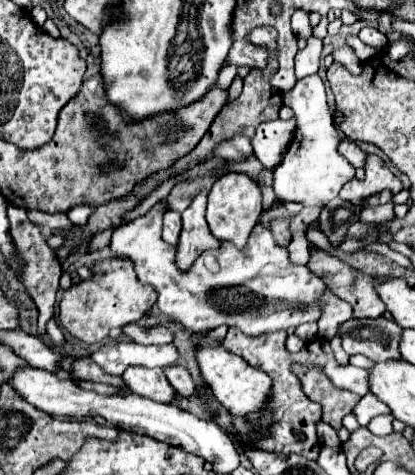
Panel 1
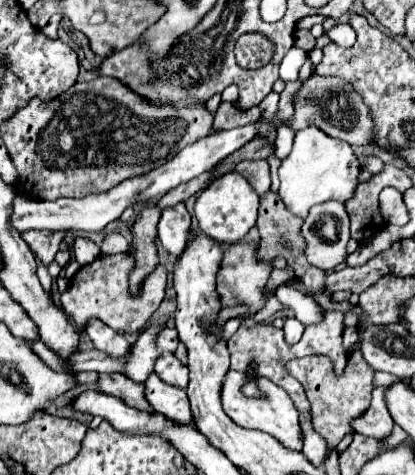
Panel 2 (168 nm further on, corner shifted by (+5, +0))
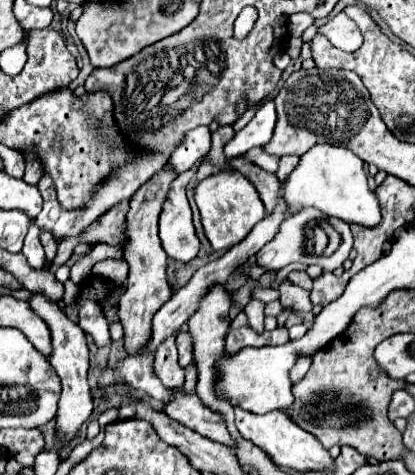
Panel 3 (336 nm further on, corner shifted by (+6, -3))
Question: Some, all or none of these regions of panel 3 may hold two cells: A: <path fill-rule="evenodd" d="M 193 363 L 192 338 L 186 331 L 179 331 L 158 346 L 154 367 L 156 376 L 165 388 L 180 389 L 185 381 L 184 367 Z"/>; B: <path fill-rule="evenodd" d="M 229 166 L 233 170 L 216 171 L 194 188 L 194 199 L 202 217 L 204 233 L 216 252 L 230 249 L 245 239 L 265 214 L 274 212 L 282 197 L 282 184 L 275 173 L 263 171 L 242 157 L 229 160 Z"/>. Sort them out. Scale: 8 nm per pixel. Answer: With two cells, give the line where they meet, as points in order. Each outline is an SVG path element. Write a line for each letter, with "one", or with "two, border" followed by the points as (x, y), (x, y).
A: two, border (176, 334), (174, 343), (178, 363), (183, 368)
B: two, border (233, 170), (236, 169), (241, 172), (255, 188), (265, 213)

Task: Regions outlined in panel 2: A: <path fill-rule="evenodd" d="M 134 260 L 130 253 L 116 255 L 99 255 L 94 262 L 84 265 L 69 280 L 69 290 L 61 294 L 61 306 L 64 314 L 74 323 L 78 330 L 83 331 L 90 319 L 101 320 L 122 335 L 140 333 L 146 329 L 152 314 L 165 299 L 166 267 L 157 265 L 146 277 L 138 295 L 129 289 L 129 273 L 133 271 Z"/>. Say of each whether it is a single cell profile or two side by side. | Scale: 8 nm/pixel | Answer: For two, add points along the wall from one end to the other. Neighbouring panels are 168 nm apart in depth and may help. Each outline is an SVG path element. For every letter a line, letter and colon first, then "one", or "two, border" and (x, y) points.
A: one

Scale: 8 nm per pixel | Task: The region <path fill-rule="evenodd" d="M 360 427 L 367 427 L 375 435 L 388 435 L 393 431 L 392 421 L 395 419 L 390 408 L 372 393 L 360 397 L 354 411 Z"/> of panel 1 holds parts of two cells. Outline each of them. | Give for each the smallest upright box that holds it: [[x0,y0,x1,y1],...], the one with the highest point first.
[[354,393,391,427],[368,413,394,435]]

